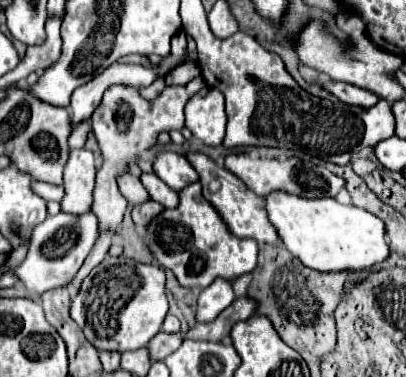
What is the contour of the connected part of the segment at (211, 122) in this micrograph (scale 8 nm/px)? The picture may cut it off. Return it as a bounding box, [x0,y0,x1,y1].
[186,87,226,145]

